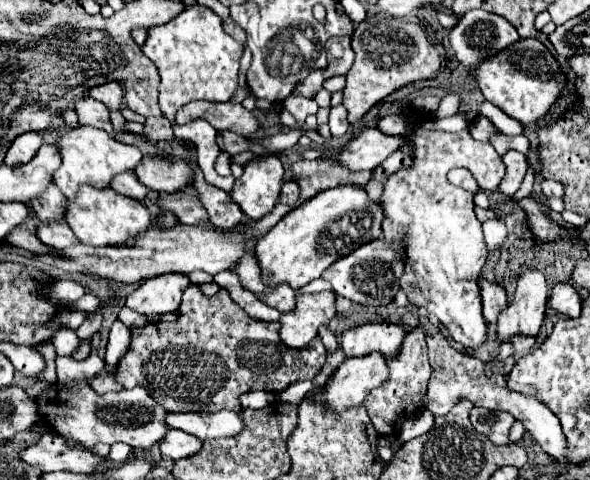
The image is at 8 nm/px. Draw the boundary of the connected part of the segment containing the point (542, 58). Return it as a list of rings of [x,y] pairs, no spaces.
[[[520,39],[518,43],[510,45],[510,49],[496,53],[490,57],[490,61],[474,69],[474,77],[484,99],[520,123],[534,123],[542,119],[568,85],[568,79],[560,71],[556,59],[538,39]]]

